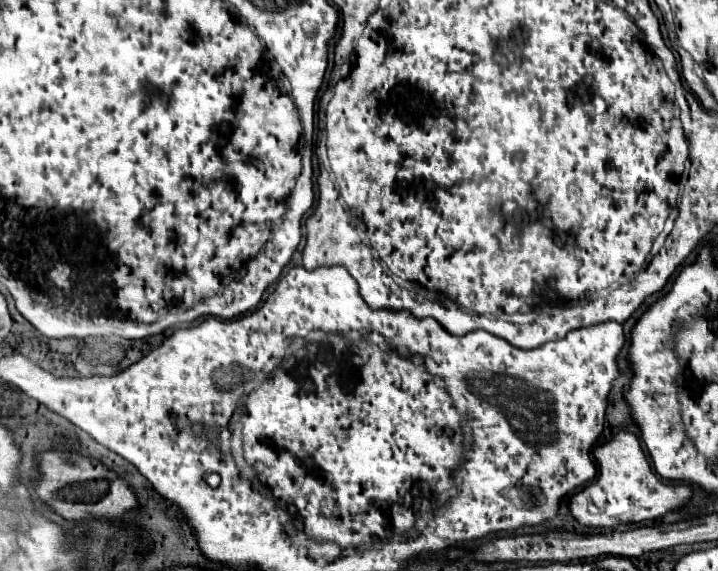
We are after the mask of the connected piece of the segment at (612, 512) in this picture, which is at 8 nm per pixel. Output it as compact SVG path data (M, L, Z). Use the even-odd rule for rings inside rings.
M618 433L608 443L594 449L594 457L600 465L598 479L584 491L576 493L570 501L572 515L582 525L612 527L620 523L638 523L644 519L664 517L668 511L680 509L690 497L688 485L668 485L648 465L638 439L632 433Z

